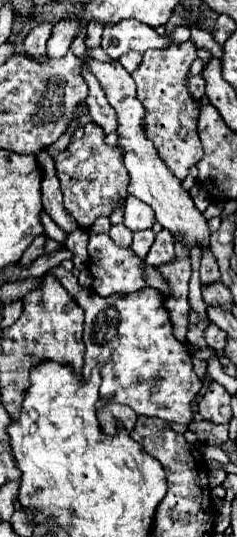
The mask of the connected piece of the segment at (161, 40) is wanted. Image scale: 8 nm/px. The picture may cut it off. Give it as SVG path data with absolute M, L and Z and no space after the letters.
M127 19L127 21L121 21L121 25L113 25L103 31L101 47L111 59L119 59L129 49L137 53L145 53L147 49L167 49L171 45L181 45L189 41L189 37L191 33L187 25L175 27L171 33L159 35L149 25Z

